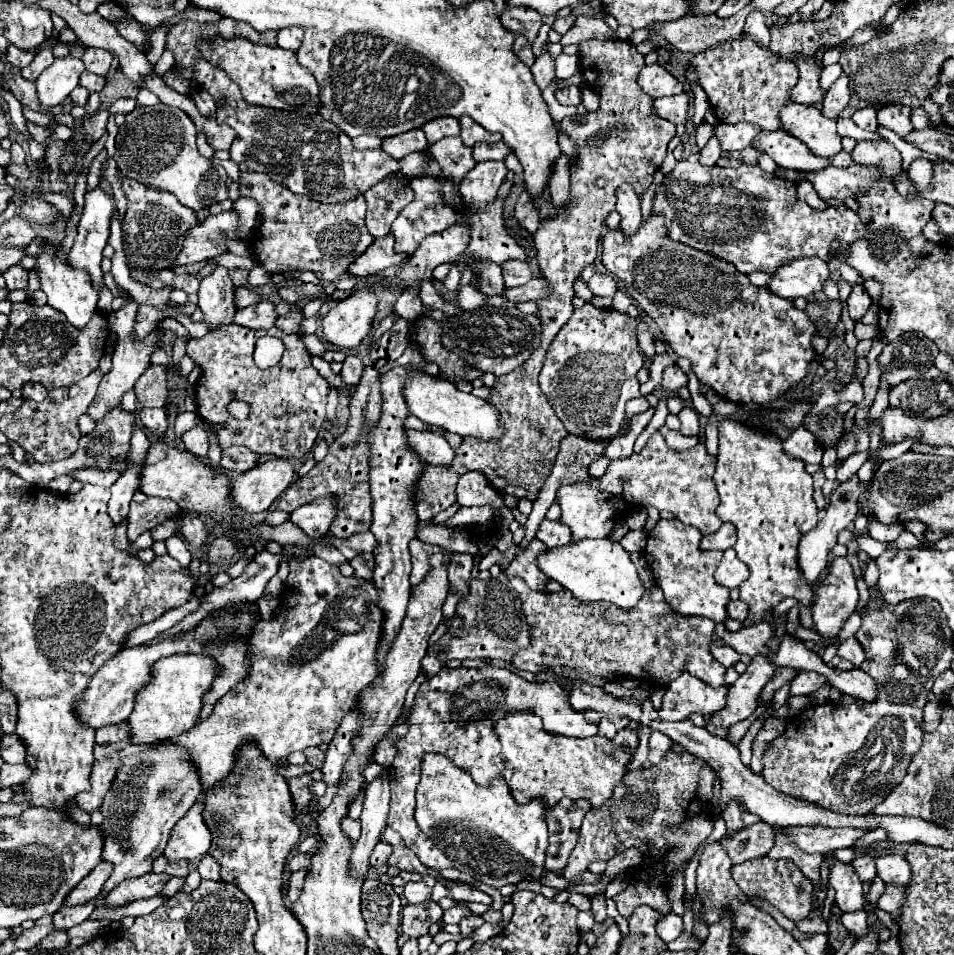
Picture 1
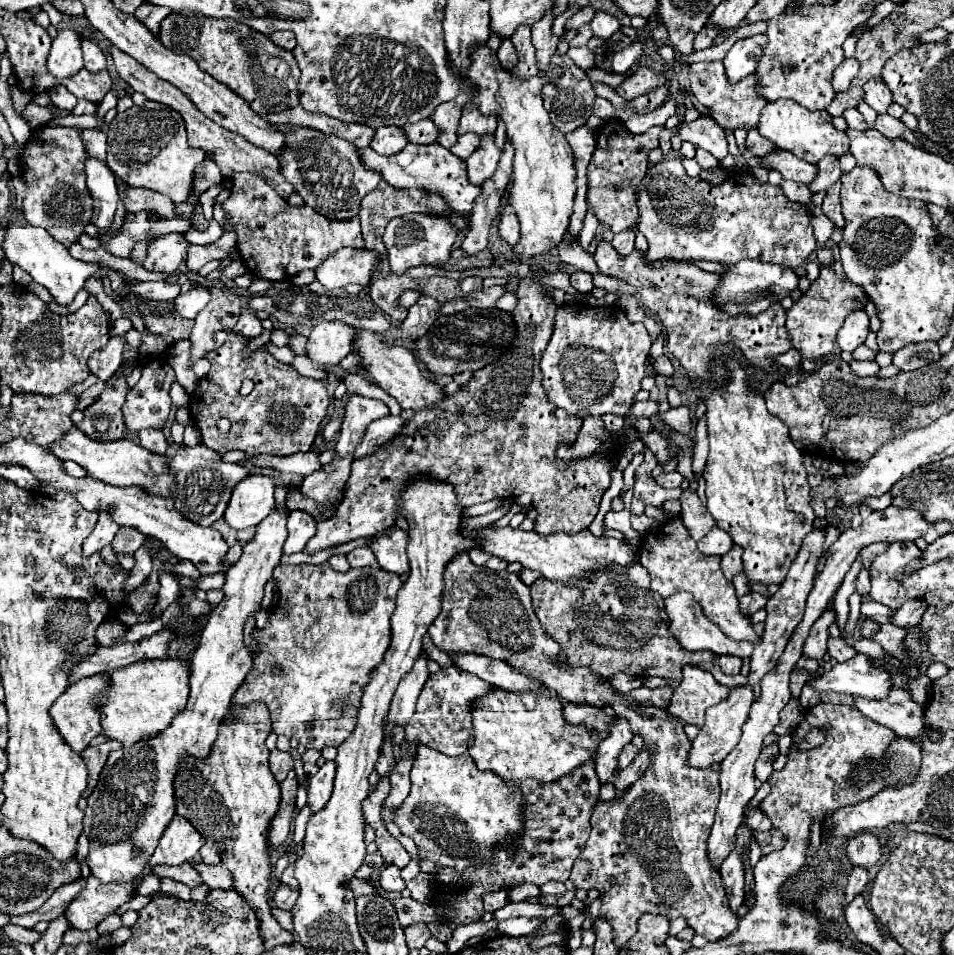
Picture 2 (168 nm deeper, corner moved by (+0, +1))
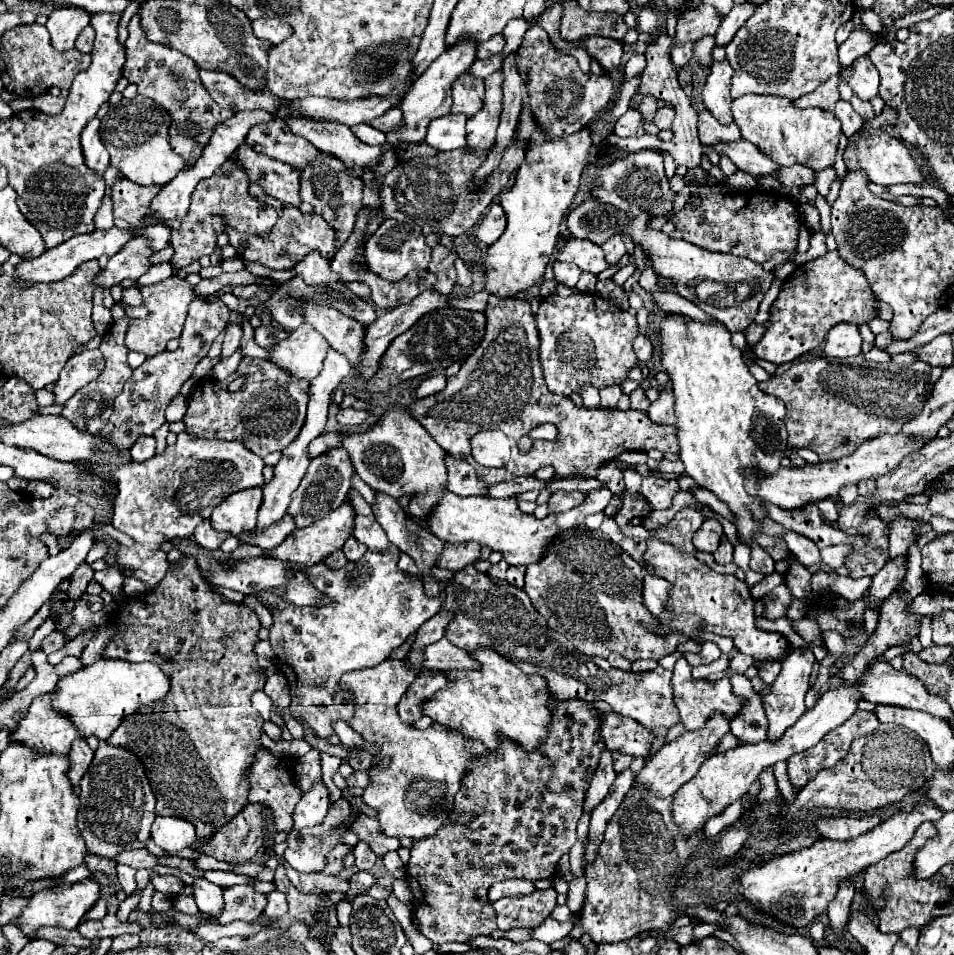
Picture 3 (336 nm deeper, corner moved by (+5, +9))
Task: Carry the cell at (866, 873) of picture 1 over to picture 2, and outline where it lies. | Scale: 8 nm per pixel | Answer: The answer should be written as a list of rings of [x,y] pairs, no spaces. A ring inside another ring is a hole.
[[[853,867],[853,871],[851,871],[851,875],[849,875],[849,883],[847,883],[847,887],[845,887],[845,897],[843,897],[843,907],[855,897],[855,895],[859,895],[863,889],[865,889],[865,885],[869,883],[869,875],[867,875],[867,871],[863,869],[863,867]]]

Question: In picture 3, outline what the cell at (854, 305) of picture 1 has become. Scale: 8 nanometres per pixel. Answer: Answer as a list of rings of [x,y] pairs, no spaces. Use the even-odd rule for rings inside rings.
[[[838,323],[836,327],[830,329],[826,337],[824,355],[838,357],[838,359],[854,357],[860,355],[860,347],[862,347],[862,337],[858,327],[852,323]]]

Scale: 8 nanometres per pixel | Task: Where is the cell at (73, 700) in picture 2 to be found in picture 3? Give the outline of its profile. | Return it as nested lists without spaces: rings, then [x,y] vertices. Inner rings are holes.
[[[52,693],[36,697],[28,709],[28,715],[20,721],[18,729],[12,731],[14,741],[20,741],[40,753],[68,753],[70,743],[76,737],[78,737],[78,731],[76,731],[76,725],[72,723],[72,719],[68,719],[62,711],[56,711],[52,707]]]

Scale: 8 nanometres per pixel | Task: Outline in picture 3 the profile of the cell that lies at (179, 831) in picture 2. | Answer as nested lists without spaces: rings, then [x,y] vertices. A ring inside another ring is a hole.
[[[156,817],[152,823],[152,839],[168,853],[178,853],[196,841],[194,825],[178,817]]]

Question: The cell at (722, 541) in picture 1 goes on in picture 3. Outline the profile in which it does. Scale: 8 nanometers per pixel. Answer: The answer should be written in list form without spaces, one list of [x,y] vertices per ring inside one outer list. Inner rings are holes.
[[[704,519],[702,527],[694,533],[692,543],[698,551],[714,553],[718,549],[720,537],[722,537],[722,525],[716,519]]]

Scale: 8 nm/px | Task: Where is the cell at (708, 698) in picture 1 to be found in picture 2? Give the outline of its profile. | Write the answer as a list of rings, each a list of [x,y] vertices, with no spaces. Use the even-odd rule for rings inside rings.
[[[685,665],[683,681],[675,689],[667,711],[671,715],[681,717],[689,725],[703,727],[705,711],[727,697],[729,697],[729,687],[717,683],[709,671],[703,671],[695,665]]]

